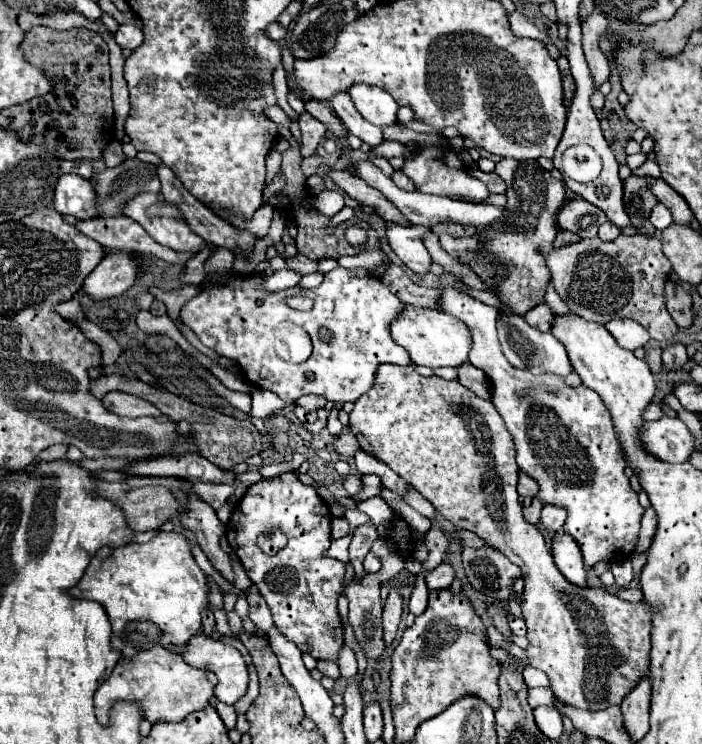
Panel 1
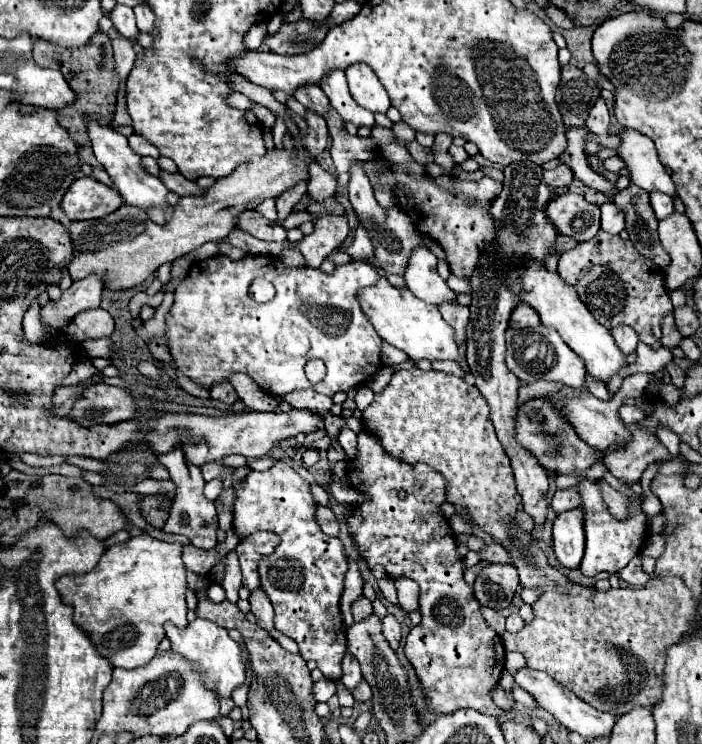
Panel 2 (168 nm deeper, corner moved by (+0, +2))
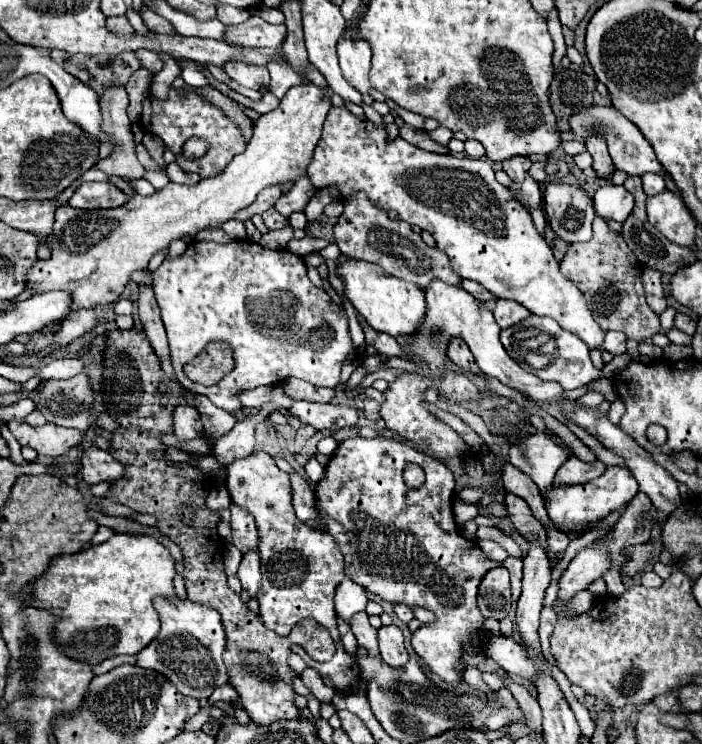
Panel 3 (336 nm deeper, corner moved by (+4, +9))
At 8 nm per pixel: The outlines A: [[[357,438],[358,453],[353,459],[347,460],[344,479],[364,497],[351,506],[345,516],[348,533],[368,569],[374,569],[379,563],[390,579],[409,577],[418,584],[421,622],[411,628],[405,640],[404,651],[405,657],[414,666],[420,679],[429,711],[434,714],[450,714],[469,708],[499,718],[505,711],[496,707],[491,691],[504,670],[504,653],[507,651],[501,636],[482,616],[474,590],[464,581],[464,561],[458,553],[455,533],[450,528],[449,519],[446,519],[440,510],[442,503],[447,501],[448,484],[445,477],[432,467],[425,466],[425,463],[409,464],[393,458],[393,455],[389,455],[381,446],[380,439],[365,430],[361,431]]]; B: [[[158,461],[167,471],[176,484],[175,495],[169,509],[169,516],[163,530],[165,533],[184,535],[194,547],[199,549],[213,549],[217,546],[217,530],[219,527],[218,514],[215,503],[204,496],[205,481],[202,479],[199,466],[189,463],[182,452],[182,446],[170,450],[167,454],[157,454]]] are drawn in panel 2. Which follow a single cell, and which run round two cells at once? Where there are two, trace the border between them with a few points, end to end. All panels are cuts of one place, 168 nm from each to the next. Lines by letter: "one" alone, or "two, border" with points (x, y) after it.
A: one
B: one

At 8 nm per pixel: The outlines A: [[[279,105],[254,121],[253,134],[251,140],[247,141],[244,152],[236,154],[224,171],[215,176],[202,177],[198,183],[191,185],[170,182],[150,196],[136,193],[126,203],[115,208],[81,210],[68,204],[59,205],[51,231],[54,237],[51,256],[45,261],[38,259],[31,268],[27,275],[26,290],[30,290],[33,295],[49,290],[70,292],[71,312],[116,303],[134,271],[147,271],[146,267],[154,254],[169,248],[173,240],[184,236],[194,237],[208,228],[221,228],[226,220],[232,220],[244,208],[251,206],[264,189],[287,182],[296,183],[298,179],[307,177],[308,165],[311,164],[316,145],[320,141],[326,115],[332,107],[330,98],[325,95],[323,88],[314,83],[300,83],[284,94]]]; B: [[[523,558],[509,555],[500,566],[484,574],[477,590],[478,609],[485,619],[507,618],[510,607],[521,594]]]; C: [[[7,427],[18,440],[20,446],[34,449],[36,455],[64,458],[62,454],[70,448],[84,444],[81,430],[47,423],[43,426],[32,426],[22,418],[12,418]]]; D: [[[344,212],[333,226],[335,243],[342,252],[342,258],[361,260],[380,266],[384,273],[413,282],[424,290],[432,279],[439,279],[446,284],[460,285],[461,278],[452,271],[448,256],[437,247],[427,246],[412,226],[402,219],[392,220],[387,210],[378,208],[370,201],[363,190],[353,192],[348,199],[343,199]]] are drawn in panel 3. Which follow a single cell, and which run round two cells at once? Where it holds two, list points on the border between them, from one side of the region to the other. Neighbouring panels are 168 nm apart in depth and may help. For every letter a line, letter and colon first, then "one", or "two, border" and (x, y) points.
A: one
B: two, border (501, 565), (508, 572), (510, 594), (513, 602)
C: one
D: one

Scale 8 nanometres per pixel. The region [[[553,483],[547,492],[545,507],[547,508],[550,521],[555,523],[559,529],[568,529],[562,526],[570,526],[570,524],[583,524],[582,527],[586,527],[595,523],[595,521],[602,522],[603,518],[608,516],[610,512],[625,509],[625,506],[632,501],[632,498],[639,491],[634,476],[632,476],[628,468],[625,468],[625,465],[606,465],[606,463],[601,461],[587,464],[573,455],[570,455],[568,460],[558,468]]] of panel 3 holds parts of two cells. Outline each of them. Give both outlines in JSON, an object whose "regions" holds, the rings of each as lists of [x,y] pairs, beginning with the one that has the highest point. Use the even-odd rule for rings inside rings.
{"regions":[[[[570,455],[568,460],[561,464],[556,472],[553,483],[557,487],[571,487],[573,484],[586,484],[594,481],[605,472],[606,463],[596,461],[595,463],[582,462],[581,459]]],[[[607,465],[604,474],[586,484],[573,484],[571,487],[557,487],[557,485],[553,484],[547,492],[545,507],[550,521],[555,523],[559,529],[568,529],[562,526],[570,526],[570,524],[583,524],[582,527],[586,527],[595,523],[595,521],[602,522],[603,518],[614,510],[625,509],[625,506],[632,501],[638,491],[638,484],[628,468],[625,468],[625,465]]]]}

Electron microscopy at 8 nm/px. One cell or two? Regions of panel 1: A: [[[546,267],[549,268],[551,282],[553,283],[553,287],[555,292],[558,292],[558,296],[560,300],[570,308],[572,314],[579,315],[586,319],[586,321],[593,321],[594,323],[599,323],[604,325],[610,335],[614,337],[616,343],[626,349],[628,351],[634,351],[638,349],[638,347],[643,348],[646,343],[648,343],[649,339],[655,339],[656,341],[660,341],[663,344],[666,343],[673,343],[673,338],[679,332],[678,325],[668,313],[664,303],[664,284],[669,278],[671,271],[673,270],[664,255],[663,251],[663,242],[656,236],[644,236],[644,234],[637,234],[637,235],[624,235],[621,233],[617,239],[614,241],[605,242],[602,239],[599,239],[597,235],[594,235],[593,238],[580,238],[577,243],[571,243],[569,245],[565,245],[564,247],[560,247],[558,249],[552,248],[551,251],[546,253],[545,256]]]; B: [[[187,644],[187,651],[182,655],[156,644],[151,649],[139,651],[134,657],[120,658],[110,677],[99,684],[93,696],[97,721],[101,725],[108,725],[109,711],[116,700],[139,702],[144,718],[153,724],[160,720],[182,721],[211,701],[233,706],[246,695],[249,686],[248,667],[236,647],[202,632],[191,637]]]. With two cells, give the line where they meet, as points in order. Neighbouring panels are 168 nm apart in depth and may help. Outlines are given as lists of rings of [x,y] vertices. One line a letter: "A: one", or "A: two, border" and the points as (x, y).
A: two, border (603, 324), (607, 320), (614, 318), (632, 318), (651, 338)
B: two, border (180, 656), (193, 666), (207, 668), (216, 677), (216, 683), (212, 689), (214, 700)

